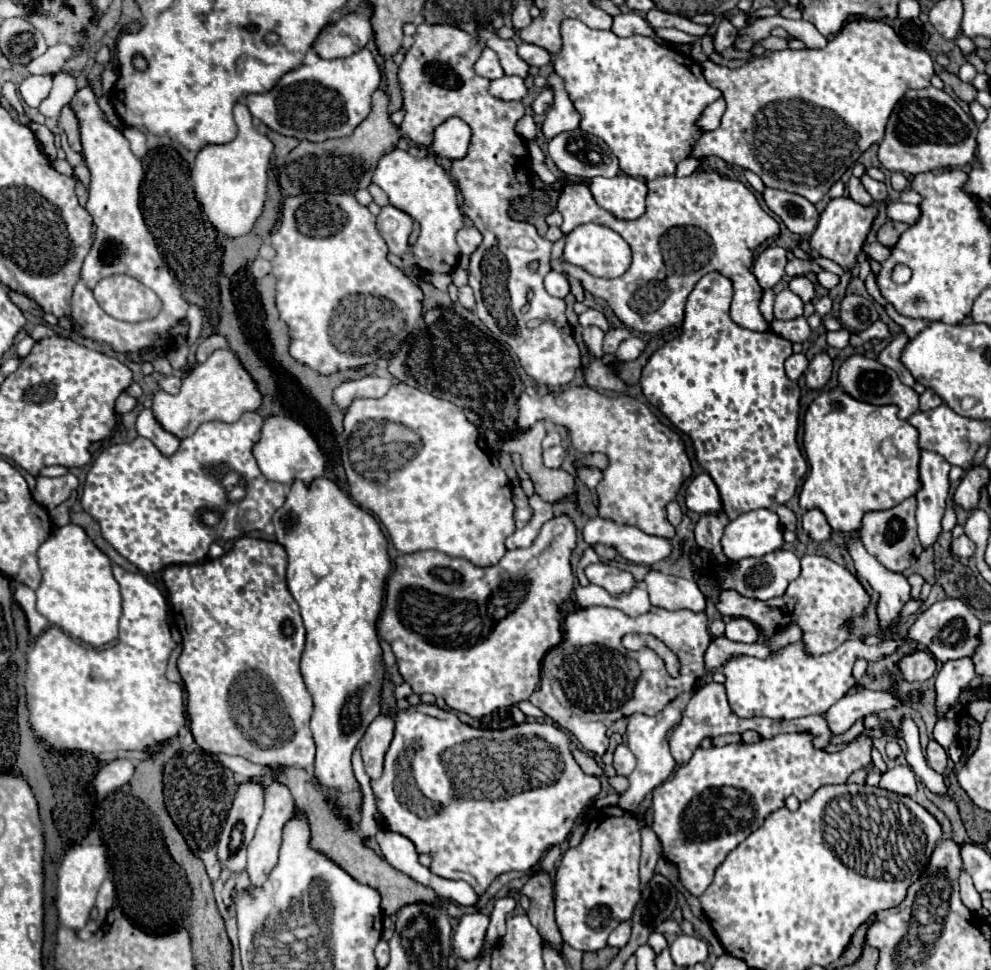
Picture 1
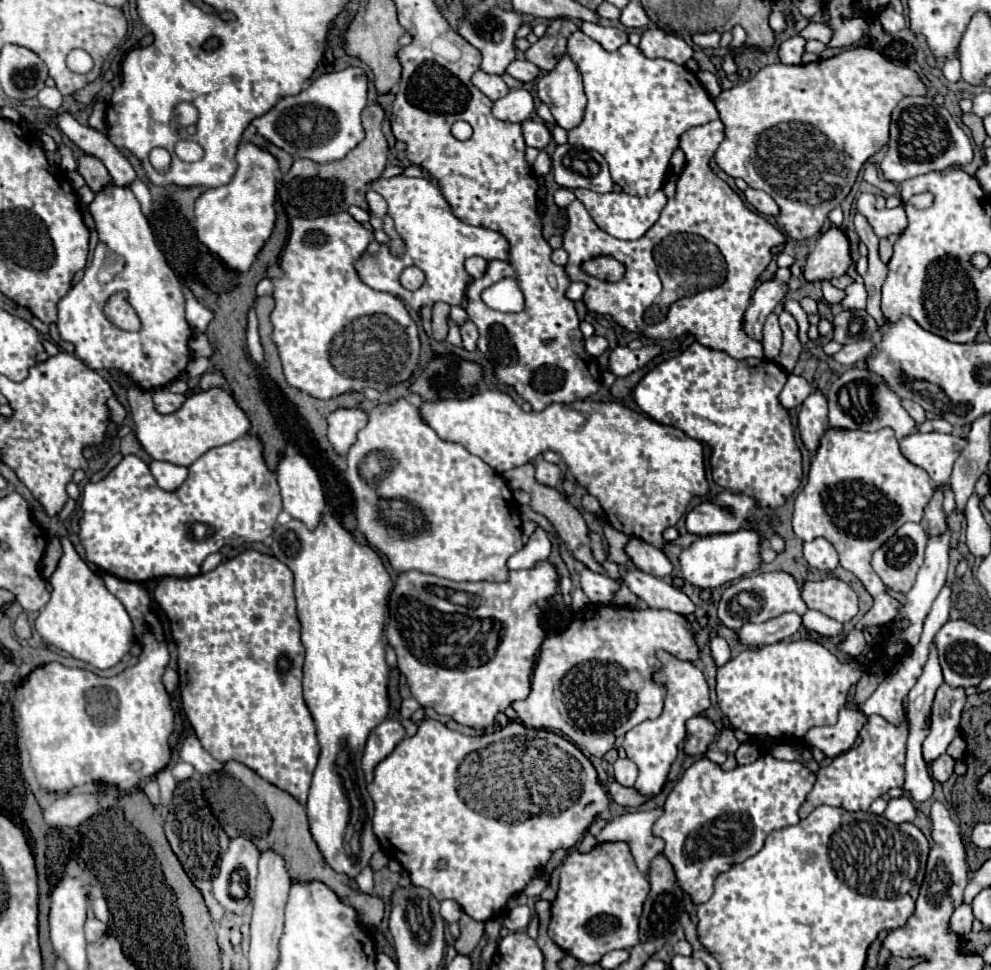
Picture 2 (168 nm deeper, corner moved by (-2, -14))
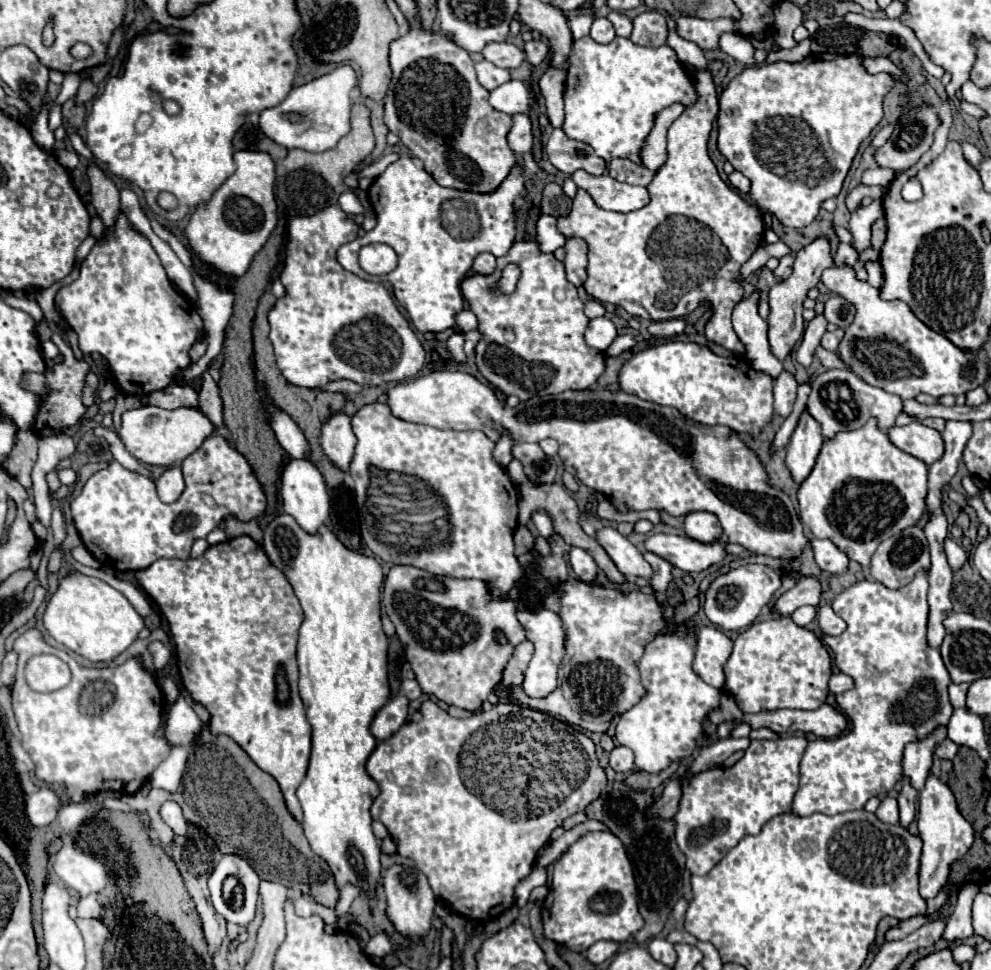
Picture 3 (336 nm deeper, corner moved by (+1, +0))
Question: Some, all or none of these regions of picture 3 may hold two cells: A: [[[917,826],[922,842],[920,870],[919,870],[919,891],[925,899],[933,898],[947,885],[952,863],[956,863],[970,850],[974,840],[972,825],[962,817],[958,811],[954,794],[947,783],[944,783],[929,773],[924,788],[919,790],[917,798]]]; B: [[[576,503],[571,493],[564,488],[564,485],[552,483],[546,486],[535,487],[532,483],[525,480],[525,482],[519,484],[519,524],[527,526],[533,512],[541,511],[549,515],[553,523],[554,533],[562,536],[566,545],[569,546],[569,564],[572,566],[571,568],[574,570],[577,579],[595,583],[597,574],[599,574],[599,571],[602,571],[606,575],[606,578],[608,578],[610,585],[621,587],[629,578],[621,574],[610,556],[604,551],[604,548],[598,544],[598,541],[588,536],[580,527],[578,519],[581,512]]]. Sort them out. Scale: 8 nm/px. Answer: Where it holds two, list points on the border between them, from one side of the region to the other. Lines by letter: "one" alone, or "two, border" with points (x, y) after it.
A: one
B: two, border (569, 547), (576, 546), (586, 550), (599, 570)

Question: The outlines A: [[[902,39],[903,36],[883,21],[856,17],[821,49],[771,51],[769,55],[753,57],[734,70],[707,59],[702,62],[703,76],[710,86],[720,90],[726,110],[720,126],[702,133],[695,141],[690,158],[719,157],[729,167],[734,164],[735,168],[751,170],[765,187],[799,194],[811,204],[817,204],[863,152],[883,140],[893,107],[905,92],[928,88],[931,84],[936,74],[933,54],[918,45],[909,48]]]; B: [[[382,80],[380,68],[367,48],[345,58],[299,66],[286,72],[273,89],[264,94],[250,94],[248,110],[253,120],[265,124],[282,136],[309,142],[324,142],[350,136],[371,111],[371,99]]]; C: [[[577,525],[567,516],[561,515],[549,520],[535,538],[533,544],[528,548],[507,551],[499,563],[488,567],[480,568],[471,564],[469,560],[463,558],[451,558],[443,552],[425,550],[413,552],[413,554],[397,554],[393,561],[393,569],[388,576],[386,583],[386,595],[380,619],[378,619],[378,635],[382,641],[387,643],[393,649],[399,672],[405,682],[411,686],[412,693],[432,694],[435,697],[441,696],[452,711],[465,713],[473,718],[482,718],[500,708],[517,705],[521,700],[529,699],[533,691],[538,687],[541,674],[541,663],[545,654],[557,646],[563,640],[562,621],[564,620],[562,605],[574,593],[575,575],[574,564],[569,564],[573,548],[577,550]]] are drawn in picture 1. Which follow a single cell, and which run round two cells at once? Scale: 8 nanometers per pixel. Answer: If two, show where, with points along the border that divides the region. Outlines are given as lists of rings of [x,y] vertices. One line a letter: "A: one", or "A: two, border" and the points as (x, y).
A: one
B: one
C: one

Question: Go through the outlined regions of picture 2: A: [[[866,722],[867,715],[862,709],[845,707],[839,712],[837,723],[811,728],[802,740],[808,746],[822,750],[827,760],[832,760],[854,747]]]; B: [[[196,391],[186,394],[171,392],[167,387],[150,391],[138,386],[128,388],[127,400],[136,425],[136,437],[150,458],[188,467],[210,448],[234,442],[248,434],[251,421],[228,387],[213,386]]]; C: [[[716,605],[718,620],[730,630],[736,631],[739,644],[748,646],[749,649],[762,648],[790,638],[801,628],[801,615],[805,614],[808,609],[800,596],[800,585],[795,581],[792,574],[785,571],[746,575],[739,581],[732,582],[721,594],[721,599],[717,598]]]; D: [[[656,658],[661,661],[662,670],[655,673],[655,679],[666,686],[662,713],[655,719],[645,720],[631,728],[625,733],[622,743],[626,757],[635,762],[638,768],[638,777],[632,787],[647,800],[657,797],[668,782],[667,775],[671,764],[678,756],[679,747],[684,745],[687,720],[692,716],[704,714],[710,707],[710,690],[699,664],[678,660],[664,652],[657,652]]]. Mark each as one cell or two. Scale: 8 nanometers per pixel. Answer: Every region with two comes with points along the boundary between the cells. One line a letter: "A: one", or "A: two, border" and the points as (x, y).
A: one
B: two, border (150, 391), (153, 405), (161, 413), (172, 412), (180, 405), (187, 394)
C: two, border (800, 615), (794, 611), (788, 611), (767, 621), (746, 622), (736, 631)
D: one

